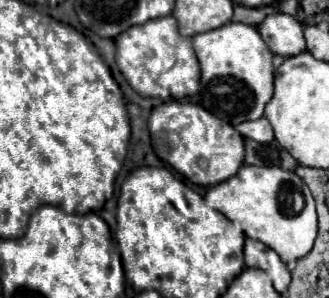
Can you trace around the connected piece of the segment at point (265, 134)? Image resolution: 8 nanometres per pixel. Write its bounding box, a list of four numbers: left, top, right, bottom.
[236,117,274,143]

